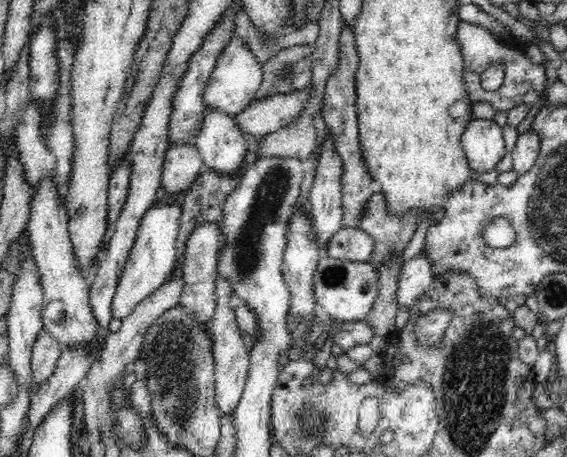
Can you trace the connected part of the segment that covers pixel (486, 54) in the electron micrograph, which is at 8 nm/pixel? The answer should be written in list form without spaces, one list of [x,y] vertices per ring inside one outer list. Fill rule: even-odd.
[[[460,22],[456,30],[456,42],[459,44],[460,52],[464,61],[463,79],[466,85],[471,102],[488,102],[496,112],[507,112],[514,106],[522,103],[524,94],[528,90],[536,90],[540,96],[547,96],[546,91],[546,69],[538,63],[528,59],[525,49],[520,43],[514,42],[513,39],[509,42],[502,42],[496,39],[496,32],[492,32],[478,24],[470,22]],[[503,62],[505,75],[503,85],[496,90],[488,91],[481,87],[479,82],[480,73],[486,70],[490,64],[498,64]]]

